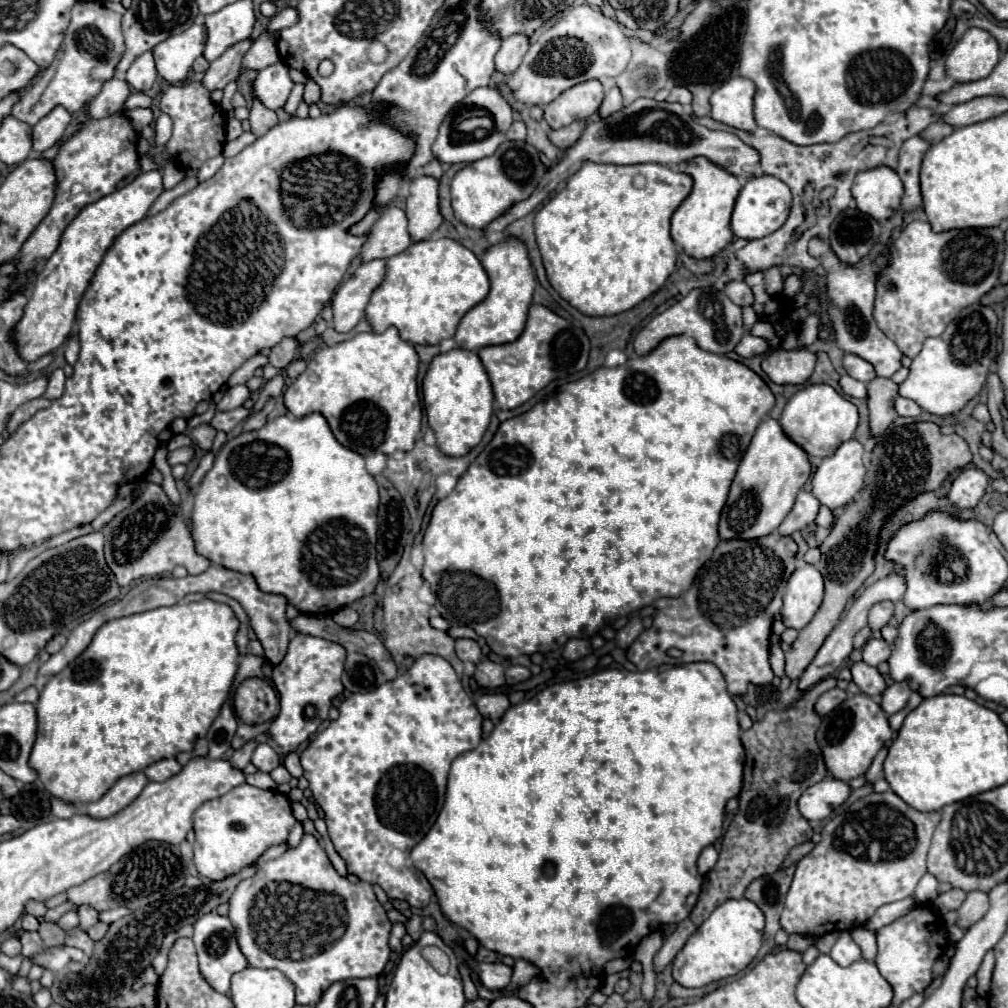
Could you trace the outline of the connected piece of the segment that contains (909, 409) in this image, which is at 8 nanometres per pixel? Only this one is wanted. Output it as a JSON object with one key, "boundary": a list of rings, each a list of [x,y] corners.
{"boundary":[[[902,396],[896,398],[896,414],[898,416],[918,416],[920,412],[922,410],[914,400],[908,400],[908,398],[902,398]]]}

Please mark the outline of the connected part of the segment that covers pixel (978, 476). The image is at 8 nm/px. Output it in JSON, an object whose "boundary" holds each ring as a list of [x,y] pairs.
{"boundary":[[[966,468],[952,482],[948,498],[950,498],[950,502],[954,502],[960,508],[974,508],[978,504],[978,500],[984,496],[988,484],[990,484],[990,478],[984,470]]]}

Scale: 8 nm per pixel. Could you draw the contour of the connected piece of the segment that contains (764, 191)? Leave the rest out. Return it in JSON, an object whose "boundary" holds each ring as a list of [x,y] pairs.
{"boundary":[[[756,176],[750,178],[744,188],[738,194],[738,200],[734,204],[734,212],[732,212],[732,232],[736,238],[744,238],[744,240],[756,240],[756,238],[764,238],[768,234],[772,234],[774,230],[778,230],[788,214],[790,214],[790,188],[778,180],[776,176]]]}

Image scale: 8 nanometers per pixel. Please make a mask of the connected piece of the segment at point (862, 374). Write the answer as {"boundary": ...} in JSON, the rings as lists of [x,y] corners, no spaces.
{"boundary":[[[854,354],[844,356],[844,368],[852,378],[856,378],[860,382],[870,382],[872,378],[876,378],[876,372],[874,372],[872,364],[868,364],[866,360],[862,360]]]}

